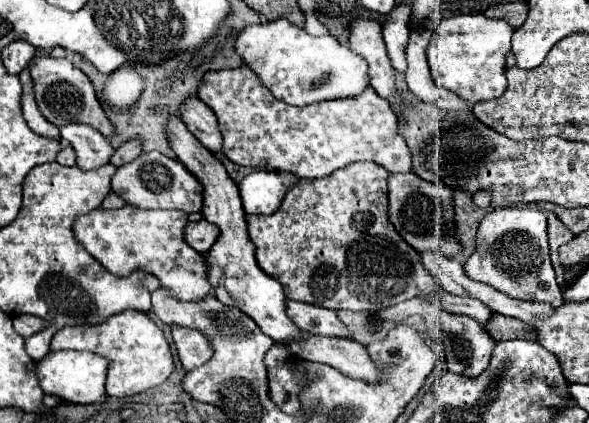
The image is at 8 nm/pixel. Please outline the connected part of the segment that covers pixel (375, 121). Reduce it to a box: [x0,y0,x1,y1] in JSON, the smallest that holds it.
[199,66,411,178]

